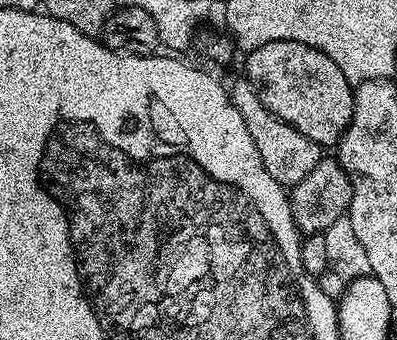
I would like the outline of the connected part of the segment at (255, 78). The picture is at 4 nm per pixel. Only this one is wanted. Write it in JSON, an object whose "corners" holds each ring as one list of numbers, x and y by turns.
{"corners":[[274,41,265,43,265,47,250,50,246,57,245,80,253,83,255,93,261,99,261,103,265,103,265,107,269,111,273,111,273,115,277,115,277,119,289,123,289,127,301,131,301,135,305,135,305,139,313,139,313,143,318,145,330,147,338,142,353,115,355,91,352,81,345,79,345,75,341,75,341,67,337,67,337,63,333,63,333,59,329,59,329,55,325,55,305,43]]}

